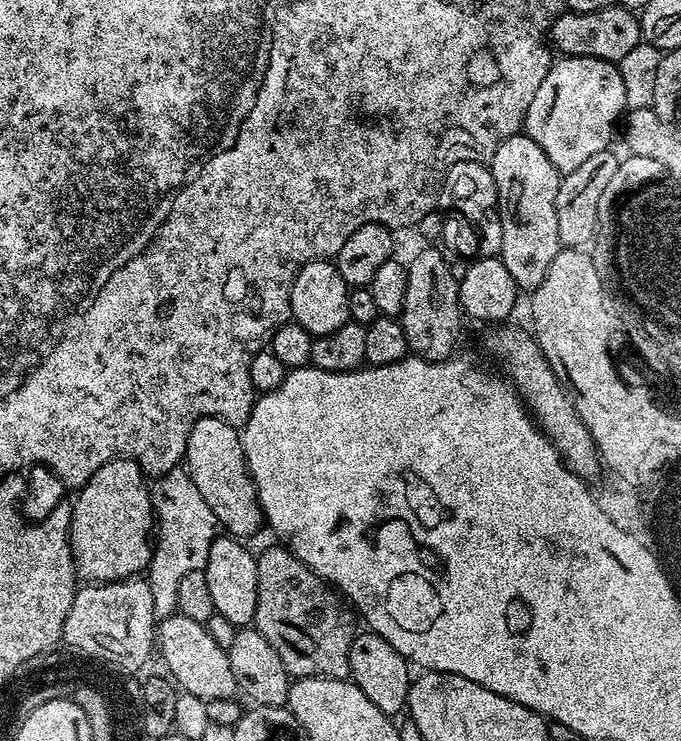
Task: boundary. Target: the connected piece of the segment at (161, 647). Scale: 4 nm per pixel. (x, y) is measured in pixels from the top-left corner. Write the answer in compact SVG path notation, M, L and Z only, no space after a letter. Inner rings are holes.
M179 614L166 617L158 624L158 656L164 659L164 664L168 667L167 675L178 685L180 692L189 692L203 700L230 700L237 695L238 689L234 678L234 669L230 667L228 650L218 646L214 638L210 638L207 627L193 622L190 618Z

